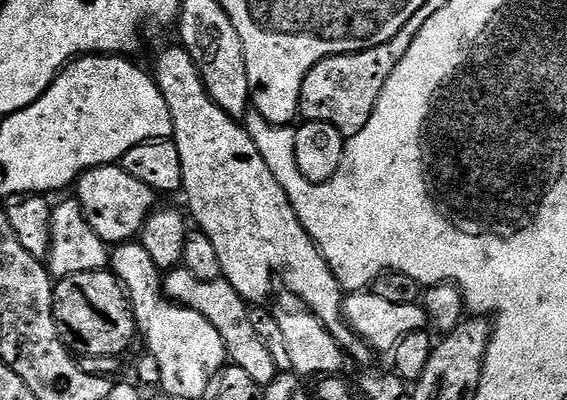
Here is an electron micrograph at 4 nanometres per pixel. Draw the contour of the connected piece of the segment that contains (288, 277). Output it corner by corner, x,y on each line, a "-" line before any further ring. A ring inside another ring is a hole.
176,46
165,49
155,60
153,79
165,98
165,106
169,106
169,114
173,114
173,139
181,154
183,171
181,192
182,195
187,195
187,204
191,207
190,219
194,227
204,232
209,242
213,242
217,259
221,262
222,279
228,280
233,290
237,290
237,294
241,294
241,298
248,302
254,301
254,296
263,296
266,292
273,291
276,280
283,292
292,292
306,306
307,311
312,312
331,331
333,338
352,361
369,363
371,356
373,357
373,349
355,335
344,320
345,293
333,270
313,238
309,238
305,226
301,226
285,190
281,190
281,182
277,182
277,178
273,178
273,170
265,166
265,158
261,158
261,150
257,150
246,127
236,117
225,114
225,110
221,110
221,106
217,106
213,98
209,98
203,79
199,77
197,66
186,48

